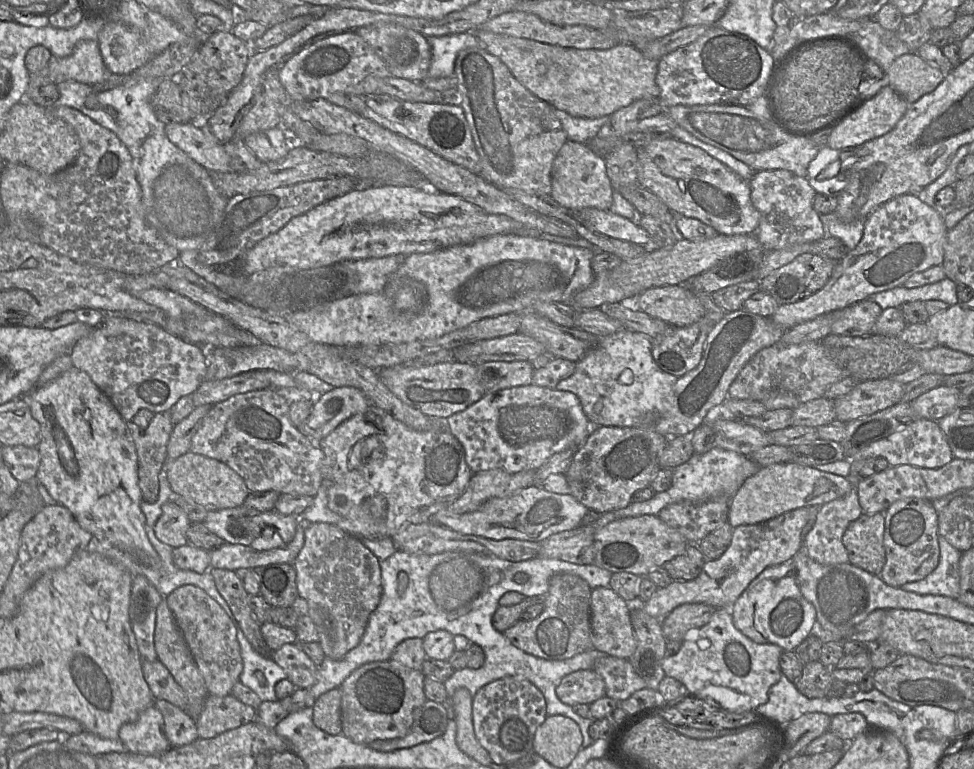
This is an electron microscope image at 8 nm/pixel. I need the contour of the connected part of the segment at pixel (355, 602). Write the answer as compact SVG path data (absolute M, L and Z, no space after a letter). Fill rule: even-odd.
M310 523L304 529L304 544L296 556L293 567L296 571L298 595L308 603L308 616L319 635L321 648L326 657L341 660L361 641L370 615L377 608L382 593L381 560L363 543L335 524Z

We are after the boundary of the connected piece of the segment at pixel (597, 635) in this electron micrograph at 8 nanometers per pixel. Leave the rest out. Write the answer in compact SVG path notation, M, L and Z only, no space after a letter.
M610 586L609 587L597 587L595 589L592 590L592 594L591 594L591 604L590 604L590 614L591 614L591 640L593 643L593 649L601 651L602 653L605 653L607 655L612 655L612 656L616 656L619 658L623 658L623 659L628 659L633 655L633 653L636 650L636 646L637 646L637 640L632 628L632 624L631 624L631 618L630 618L630 613L631 613L631 608L633 605L638 605L638 604L630 604L628 602L626 602L622 597L620 597L616 592L614 592Z

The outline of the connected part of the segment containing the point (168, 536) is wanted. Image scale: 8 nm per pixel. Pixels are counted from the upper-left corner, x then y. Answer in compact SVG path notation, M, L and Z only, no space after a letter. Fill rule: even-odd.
M174 502L162 506L162 515L154 526L156 536L165 544L177 548L188 544L187 530L191 524L186 512Z

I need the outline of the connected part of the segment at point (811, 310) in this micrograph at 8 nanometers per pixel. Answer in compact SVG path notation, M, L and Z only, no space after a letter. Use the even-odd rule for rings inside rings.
M916 194L897 196L879 205L866 217L860 242L854 249L847 251L841 259L835 261L832 275L822 289L797 302L780 305L770 319L777 326L787 331L820 315L841 310L870 298L877 292L903 286L912 275L925 271L932 266L942 265L947 232L948 228L944 223L943 216L933 206L920 201Z

